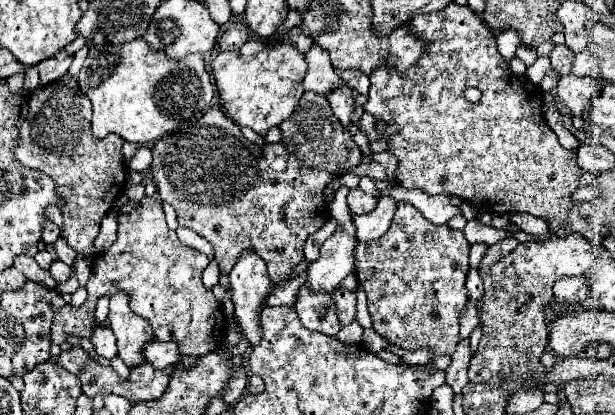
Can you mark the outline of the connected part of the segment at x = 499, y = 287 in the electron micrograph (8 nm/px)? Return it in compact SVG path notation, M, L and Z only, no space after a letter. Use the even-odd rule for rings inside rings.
M567 234L567 236L555 236L555 238L547 238L543 242L521 242L509 256L501 258L497 264L491 264L489 268L479 268L479 276L483 280L483 302L481 302L481 310L479 310L479 318L481 318L481 328L483 328L483 338L479 342L477 352L471 358L471 366L469 366L469 380L471 382L489 382L489 384L499 384L501 380L509 380L509 392L517 392L517 390L527 390L527 388L535 388L535 384L529 384L527 372L537 372L543 380L543 366L539 362L539 356L545 350L545 314L543 308L549 304L551 296L553 296L553 284L561 278L561 276L583 276L593 268L593 260L595 260L595 248L581 236L581 234Z

